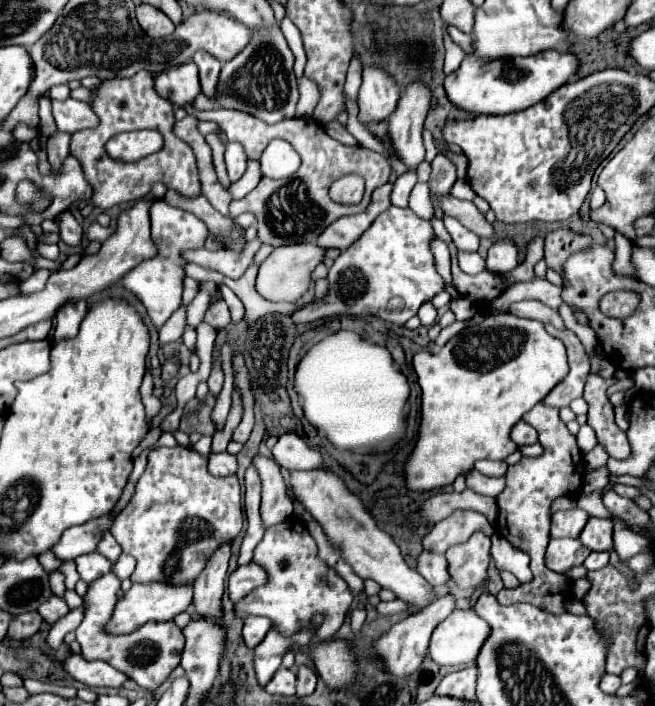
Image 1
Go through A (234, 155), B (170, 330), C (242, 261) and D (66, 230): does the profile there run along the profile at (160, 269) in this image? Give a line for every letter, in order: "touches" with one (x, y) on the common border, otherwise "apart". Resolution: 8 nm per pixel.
A: apart
B: touches (169, 317)
C: touches (190, 250)
D: apart

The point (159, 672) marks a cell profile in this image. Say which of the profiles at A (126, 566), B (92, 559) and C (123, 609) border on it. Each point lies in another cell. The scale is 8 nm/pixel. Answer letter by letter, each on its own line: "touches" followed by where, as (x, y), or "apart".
A: touches (116, 575)
B: touches (100, 577)
C: touches (130, 631)

